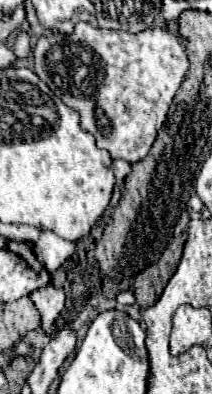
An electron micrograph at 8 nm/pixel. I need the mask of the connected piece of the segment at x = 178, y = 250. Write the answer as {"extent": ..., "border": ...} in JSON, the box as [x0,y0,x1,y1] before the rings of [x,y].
{"extent":[133,231,185,309],"border":[[[179,231],[177,235],[173,235],[169,247],[165,247],[165,251],[161,253],[161,259],[147,267],[145,271],[135,275],[135,289],[133,295],[137,299],[137,305],[141,309],[151,307],[153,303],[157,303],[157,299],[161,297],[167,281],[171,279],[171,275],[175,273],[181,255],[183,255],[183,245],[185,245],[185,233]]]}

